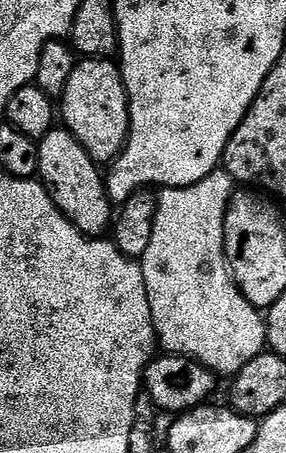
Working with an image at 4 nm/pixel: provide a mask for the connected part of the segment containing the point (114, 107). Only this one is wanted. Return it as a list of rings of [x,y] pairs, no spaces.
[[[81,60],[70,75],[70,83],[66,83],[62,104],[64,104],[64,109],[62,105],[63,124],[68,132],[75,135],[78,143],[82,143],[82,147],[88,152],[90,159],[97,165],[107,166],[124,152],[124,145],[128,142],[128,96],[119,68],[111,60]]]

